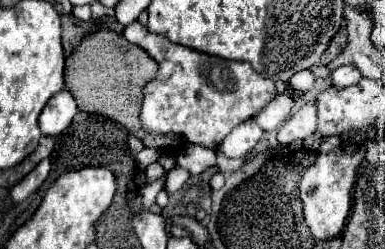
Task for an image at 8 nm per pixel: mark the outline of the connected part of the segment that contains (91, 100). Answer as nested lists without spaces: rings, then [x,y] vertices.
[[[101,29],[85,37],[71,57],[65,61],[65,87],[77,101],[77,109],[85,113],[95,113],[121,123],[131,135],[141,139],[145,147],[155,147],[161,151],[175,151],[183,147],[183,137],[175,133],[157,135],[147,133],[139,121],[143,87],[157,75],[157,61],[151,59],[141,47],[129,43],[123,35]]]

